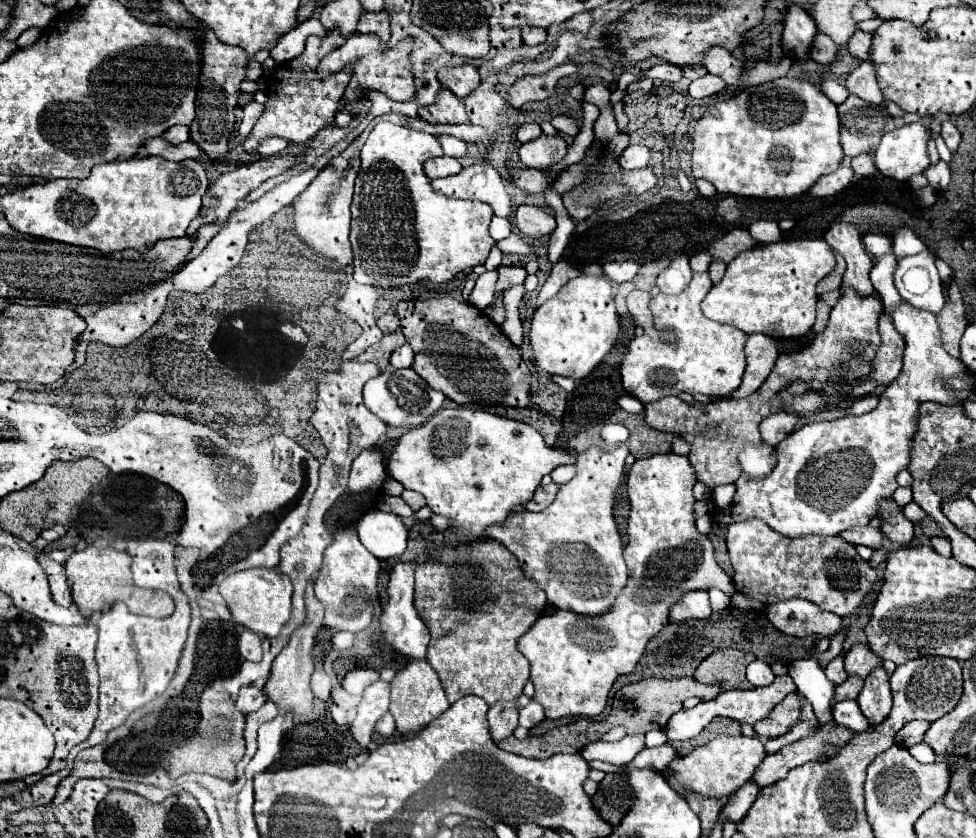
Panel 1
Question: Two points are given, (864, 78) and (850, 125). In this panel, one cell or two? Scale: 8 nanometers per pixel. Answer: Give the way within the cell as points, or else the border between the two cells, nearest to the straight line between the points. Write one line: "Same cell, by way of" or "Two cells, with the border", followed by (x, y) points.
Two cells, with the border (850, 94), (857, 95), (857, 97), (860, 97), (861, 99), (864, 99), (865, 101), (874, 104), (874, 106), (883, 103)

